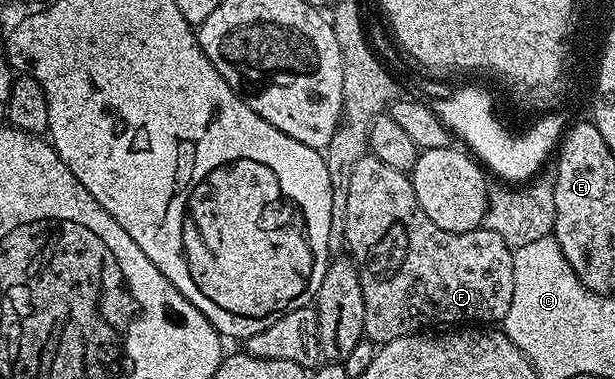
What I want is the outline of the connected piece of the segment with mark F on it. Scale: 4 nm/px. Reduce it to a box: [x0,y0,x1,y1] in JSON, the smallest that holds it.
[346,154,514,345]

